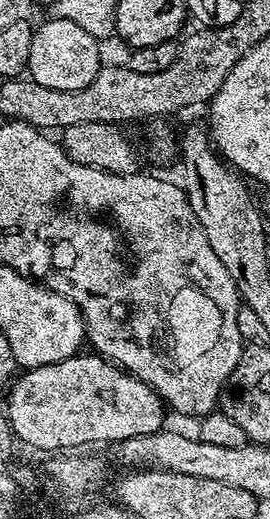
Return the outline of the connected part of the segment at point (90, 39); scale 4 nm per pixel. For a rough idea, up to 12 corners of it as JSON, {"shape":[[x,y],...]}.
{"shape":[[75,22],[34,27],[28,79],[83,90],[102,45]]}

